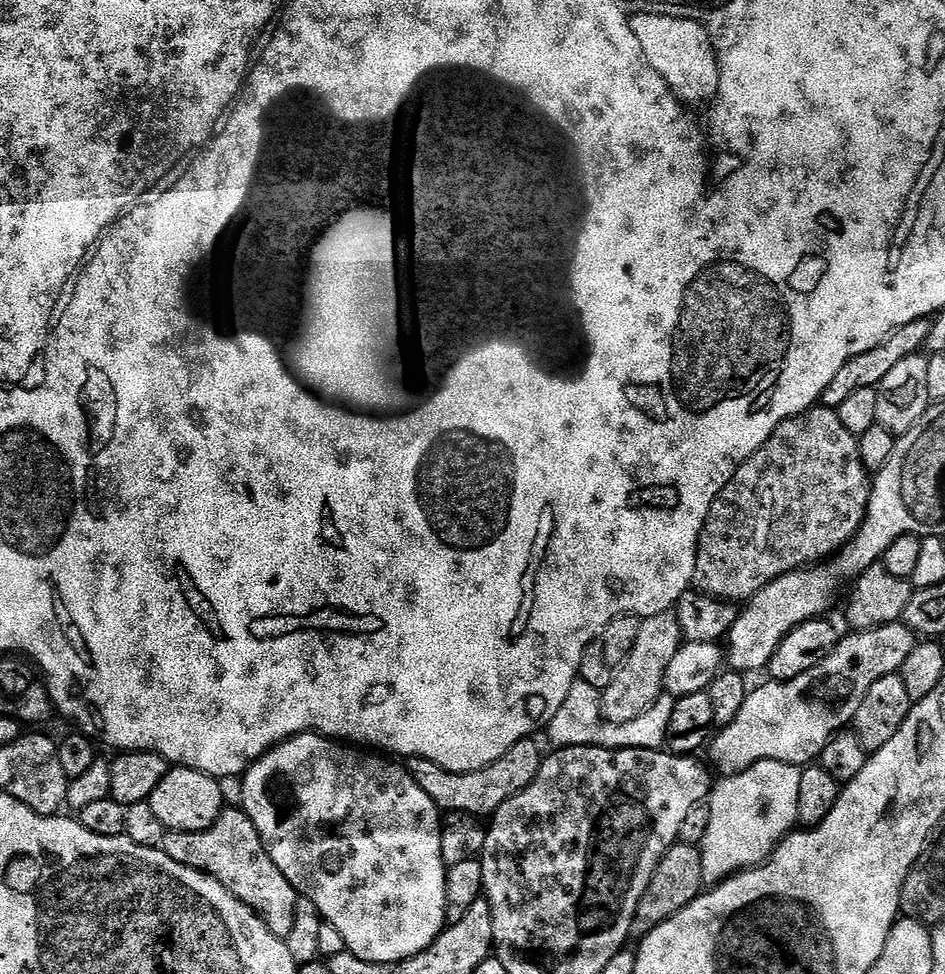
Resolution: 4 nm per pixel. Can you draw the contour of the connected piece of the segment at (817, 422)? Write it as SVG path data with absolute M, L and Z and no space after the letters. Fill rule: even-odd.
M813 406L801 416L790 418L782 422L770 434L770 438L762 447L739 470L734 474L732 481L714 498L710 506L710 514L704 523L704 529L698 542L698 558L696 559L695 587L704 592L707 596L713 596L716 600L726 600L729 602L747 602L752 599L758 590L762 590L770 582L782 578L791 572L798 572L802 568L815 566L827 561L836 555L841 548L845 548L856 536L856 532L864 525L864 518L868 514L868 499L872 489L870 487L870 473L864 467L860 457L860 441L846 426L842 426L842 418L838 418L835 408L825 408L823 406Z

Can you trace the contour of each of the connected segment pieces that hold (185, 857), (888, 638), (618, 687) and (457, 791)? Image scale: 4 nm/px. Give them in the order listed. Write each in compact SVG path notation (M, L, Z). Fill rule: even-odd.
M225 807L223 814L206 830L197 832L165 831L162 850L174 862L187 868L213 876L219 884L226 886L234 898L238 898L251 912L273 932L286 938L294 927L294 906L298 893L288 881L286 874L274 866L274 858L266 850L254 822L241 808Z
M902 622L887 624L881 628L871 628L865 632L853 631L848 635L852 636L845 635L840 643L836 645L836 649L833 650L821 664L814 666L814 670L806 670L806 674L802 674L793 680L767 682L768 684L762 685L761 688L753 687L751 691L749 691L746 702L742 702L742 710L738 710L738 718L734 718L734 722L723 725L723 727L713 735L710 741L710 749L712 748L712 760L710 759L710 764L717 773L719 773L718 771L724 772L720 774L723 774L725 777L737 776L739 772L746 771L749 766L757 764L760 760L777 760L778 762L786 762L787 764L794 764L797 766L807 766L813 763L813 761L819 757L821 750L826 746L828 739L838 732L845 731L845 729L855 721L858 706L862 706L862 698L866 698L866 690L870 690L870 686L874 686L874 682L878 682L878 678L897 675L902 666L902 662L906 662L906 658L910 658L910 654L914 651L918 643L916 633L910 631Z
M675 611L641 619L634 650L630 650L630 654L624 659L624 665L614 674L610 686L602 692L604 719L609 724L634 722L634 718L655 709L656 699L664 692L666 668L683 643L685 638L678 626Z
M532 738L514 742L514 746L510 746L510 750L502 754L502 758L498 758L498 762L473 772L451 772L417 756L407 757L406 767L414 782L418 782L418 786L422 786L426 794L430 794L441 813L461 812L467 816L490 818L507 800L514 798L514 794L526 790L526 786L530 786L534 778L538 778L538 770L545 753L540 752L536 742Z

